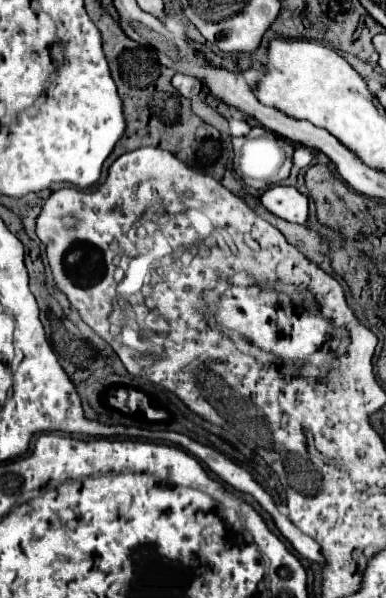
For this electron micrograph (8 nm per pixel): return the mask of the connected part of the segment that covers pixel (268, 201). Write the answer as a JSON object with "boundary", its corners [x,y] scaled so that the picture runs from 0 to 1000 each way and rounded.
{"boundary":[[[707,311],[676,324],[676,341],[712,361],[759,371],[790,375],[801,358],[795,331],[759,311]]]}

